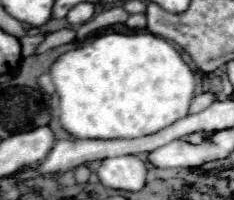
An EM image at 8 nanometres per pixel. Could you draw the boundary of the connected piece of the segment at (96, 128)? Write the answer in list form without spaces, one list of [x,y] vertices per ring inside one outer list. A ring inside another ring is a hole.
[[[148,31],[130,32],[130,35],[124,35],[124,33],[102,33],[94,39],[90,39],[88,43],[82,43],[80,47],[76,49],[70,49],[68,53],[60,55],[52,65],[50,65],[50,71],[48,75],[52,77],[52,83],[56,87],[56,93],[58,93],[58,99],[60,99],[60,125],[72,135],[72,137],[78,137],[78,139],[132,139],[132,137],[144,137],[144,135],[150,135],[150,133],[156,133],[168,125],[172,125],[174,121],[182,119],[188,115],[188,107],[190,107],[190,101],[194,97],[194,73],[192,69],[182,61],[180,53],[174,49],[172,43],[168,43],[166,39],[162,37],[156,37]]]

